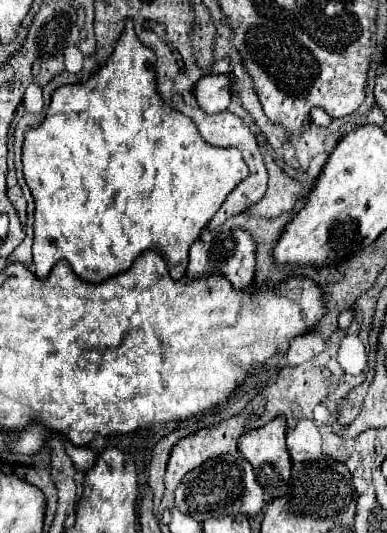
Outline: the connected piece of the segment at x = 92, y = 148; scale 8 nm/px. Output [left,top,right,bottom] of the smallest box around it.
[22,21,248,283]

